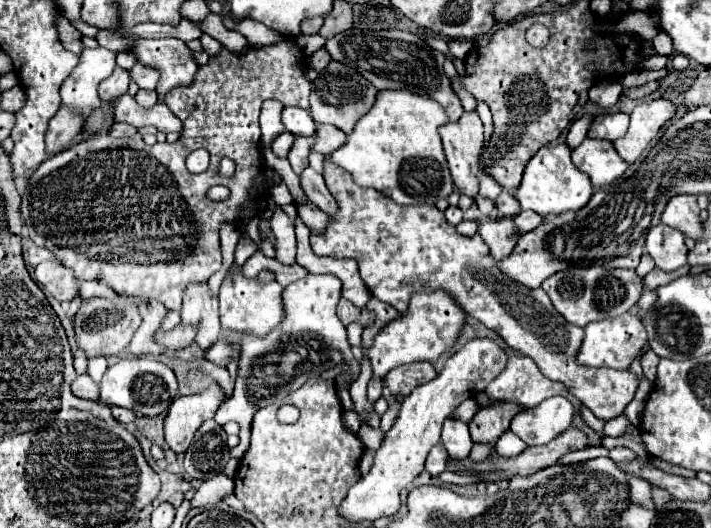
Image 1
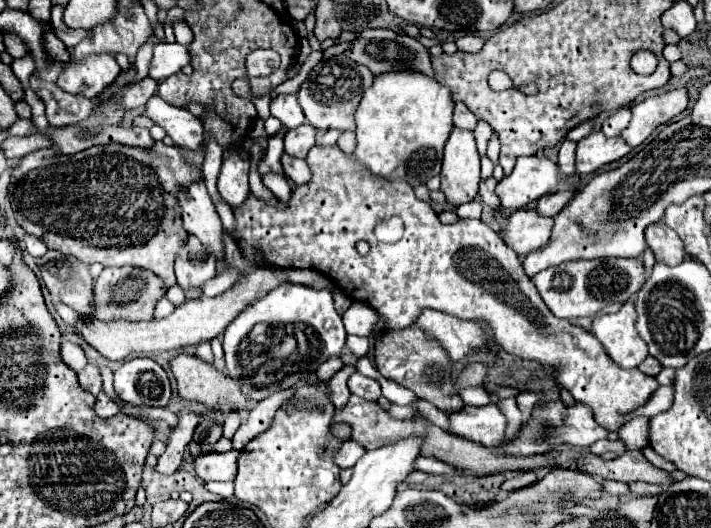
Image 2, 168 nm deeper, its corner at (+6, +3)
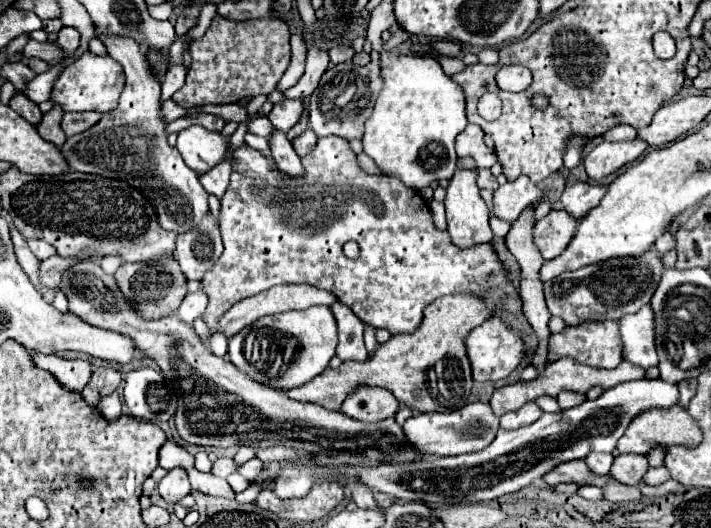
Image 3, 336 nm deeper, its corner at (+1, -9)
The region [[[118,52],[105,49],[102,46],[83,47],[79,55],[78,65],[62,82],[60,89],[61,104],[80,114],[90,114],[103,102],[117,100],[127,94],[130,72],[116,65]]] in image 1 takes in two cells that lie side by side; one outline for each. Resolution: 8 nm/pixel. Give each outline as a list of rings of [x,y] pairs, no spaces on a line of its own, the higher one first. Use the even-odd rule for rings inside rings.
[[[102,46],[83,47],[78,65],[62,82],[61,104],[80,114],[90,114],[100,107],[99,84],[109,77],[116,65],[118,52]]]
[[[116,66],[109,77],[103,79],[99,84],[98,96],[100,100],[111,102],[127,94],[129,81],[131,81],[130,72]]]

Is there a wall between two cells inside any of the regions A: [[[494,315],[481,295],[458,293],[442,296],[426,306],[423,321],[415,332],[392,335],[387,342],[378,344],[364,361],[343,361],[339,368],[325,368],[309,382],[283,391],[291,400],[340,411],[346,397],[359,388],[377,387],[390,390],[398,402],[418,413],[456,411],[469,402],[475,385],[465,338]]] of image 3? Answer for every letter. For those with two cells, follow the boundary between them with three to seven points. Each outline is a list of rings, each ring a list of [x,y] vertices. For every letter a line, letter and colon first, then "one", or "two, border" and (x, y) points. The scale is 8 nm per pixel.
A: one

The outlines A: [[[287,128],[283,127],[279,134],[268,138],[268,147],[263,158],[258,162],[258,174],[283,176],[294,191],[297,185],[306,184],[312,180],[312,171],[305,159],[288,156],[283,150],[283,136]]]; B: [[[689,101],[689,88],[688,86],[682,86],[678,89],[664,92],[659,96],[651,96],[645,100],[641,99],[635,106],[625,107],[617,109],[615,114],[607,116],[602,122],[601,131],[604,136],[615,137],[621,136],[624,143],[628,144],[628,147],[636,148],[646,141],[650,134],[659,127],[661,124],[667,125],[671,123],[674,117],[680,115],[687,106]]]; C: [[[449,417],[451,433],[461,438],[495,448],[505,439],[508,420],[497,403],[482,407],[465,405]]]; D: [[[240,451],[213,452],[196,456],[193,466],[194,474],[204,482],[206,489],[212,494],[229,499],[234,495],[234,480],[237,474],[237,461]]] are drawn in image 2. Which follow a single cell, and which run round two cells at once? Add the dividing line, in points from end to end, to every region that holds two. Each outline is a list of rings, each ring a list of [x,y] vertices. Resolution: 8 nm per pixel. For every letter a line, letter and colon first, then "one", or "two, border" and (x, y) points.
A: two, border (284, 152), (280, 158), (281, 168), (296, 185)
B: two, border (630, 108), (629, 122), (620, 134)
C: one
D: two, border (233, 481), (206, 480), (204, 482)

